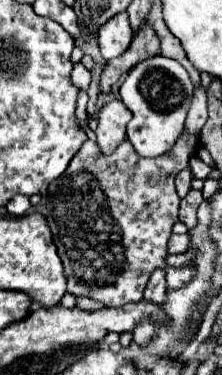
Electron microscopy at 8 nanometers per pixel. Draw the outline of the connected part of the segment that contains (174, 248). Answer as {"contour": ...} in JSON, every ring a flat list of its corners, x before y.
{"contour":[[171,235,169,245,167,245,167,253,185,253,189,245,189,235]]}

